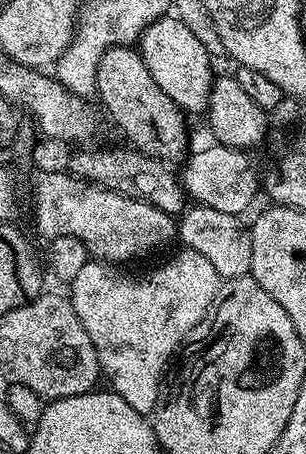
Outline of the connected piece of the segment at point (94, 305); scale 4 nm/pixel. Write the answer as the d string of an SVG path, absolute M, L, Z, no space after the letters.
M181 249L174 259L167 260L150 275L141 275L138 279L133 275L124 275L121 271L124 270L112 263L88 261L68 288L67 298L72 303L79 321L83 321L83 329L87 329L91 345L95 345L104 382L109 382L106 384L115 394L123 397L123 401L127 401L131 409L148 416L155 409L163 376L176 356L178 347L189 336L189 331L195 329L199 321L203 321L223 280L219 273L215 273L215 265L211 265L211 261L203 257L203 253L195 253L188 249Z

